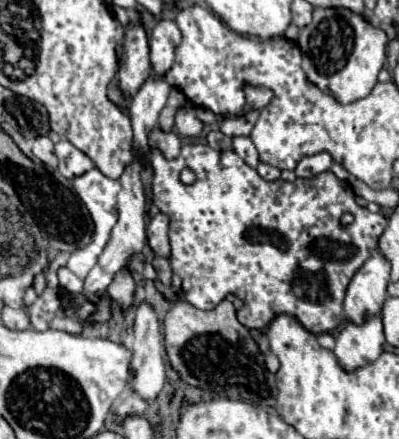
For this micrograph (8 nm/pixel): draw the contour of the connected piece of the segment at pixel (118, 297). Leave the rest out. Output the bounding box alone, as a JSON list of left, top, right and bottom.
[108,268,136,310]

